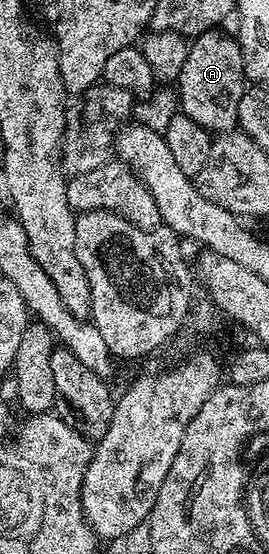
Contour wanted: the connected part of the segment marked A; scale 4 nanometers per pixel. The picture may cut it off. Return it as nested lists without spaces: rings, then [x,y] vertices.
[[[223,30],[204,32],[191,41],[185,66],[178,79],[179,107],[198,126],[213,134],[231,132],[238,124],[238,102],[246,91],[240,41]]]

